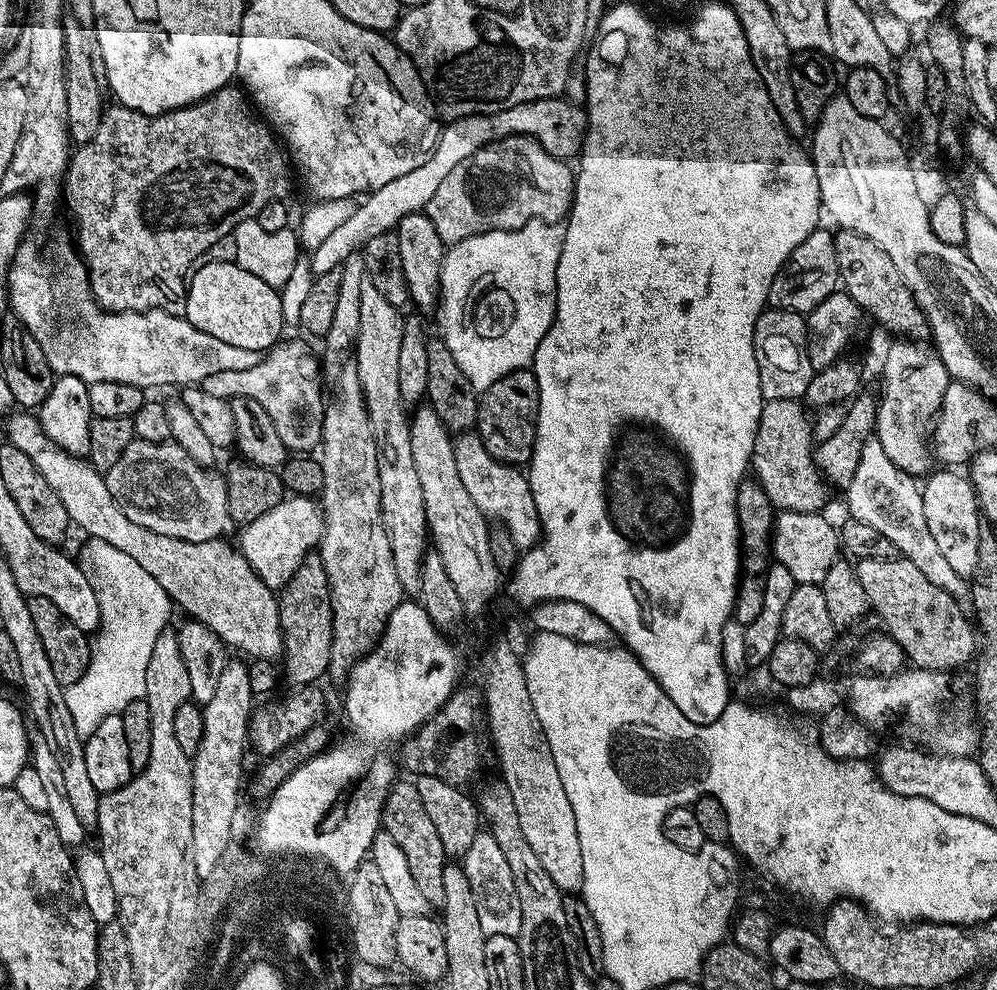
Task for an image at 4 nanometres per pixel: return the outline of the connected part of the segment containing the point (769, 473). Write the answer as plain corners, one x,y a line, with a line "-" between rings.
765,400
762,414
758,418
758,430
754,438
754,450
750,461
750,472
755,483
770,498
773,509
780,512
820,512
828,500
830,488
822,479
814,459
812,421
805,405
800,400

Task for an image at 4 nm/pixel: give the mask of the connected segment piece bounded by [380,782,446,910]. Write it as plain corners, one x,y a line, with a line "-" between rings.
393,783
386,802
384,813
380,819
383,831
398,842
398,850
406,854
406,866
410,866
410,874
414,877
414,883
418,890
425,896
426,902
433,909
443,909
446,898
446,886
442,882
442,870
446,863
446,857
442,850
442,838
438,838
438,830
434,830
434,821
430,814
426,814
426,806
418,795
415,783

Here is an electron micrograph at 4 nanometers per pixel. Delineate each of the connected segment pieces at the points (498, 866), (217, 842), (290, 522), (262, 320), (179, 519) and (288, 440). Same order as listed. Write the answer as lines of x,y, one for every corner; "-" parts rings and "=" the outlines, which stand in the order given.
481,830
470,842
470,850
462,857
462,863
466,870
466,878
470,878
470,890
474,890
474,902
478,905
478,918
482,922
482,930
488,937
494,934
506,934
519,937
522,926
522,906
518,902
518,890
514,890
514,874
510,874
510,865
506,863
498,842
486,830
=
229,659
228,665
222,670
216,692
210,698
210,702
202,705
202,738
198,743
197,752
190,757
192,761
192,802
194,804
192,861
195,871
206,872
208,868
218,866
230,852
228,843
232,840
232,823
236,820
236,807
240,804
240,783
244,780
244,747
247,749
250,744
248,722
254,711
248,664
243,659
240,660
=
292,494
281,500
278,506
274,506
274,510
270,510
270,514
262,514
262,518
243,525
239,532
238,551
246,558
246,562
250,562
250,566
258,574
258,578
262,578
262,582
266,582
268,588
282,590
288,585
290,578
294,578
302,561
319,545
320,537
324,535
324,513
321,505
315,499
=
230,261
210,262
191,273
187,286
188,297
182,312
198,331
222,338
230,346
242,346
242,350
258,353
271,349
281,339
280,331
284,328
281,293
266,286
262,278
254,278
250,270
242,270
242,266
=
134,439
130,446
126,446
122,458
118,458
114,466
110,466
104,481
114,502
118,502
122,514
126,514
130,522
138,522
138,526
146,526
146,530
154,530
154,534
166,534
182,542
206,542
221,539
225,535
223,532
233,527
223,475
219,471
208,472
212,471
196,464
194,458
190,458
190,454
186,454
180,444
159,444
=
302,341
284,343
277,343
258,362
258,366
250,366
250,370
226,370
222,374
210,374
210,378
202,381
202,387
206,394
214,394
214,398
223,400
233,396
254,398
254,402
258,402
262,410
270,414
274,430
278,430
289,453
308,454
319,449
320,441
324,438
326,392
324,396
320,389
322,364
317,357
315,360
308,353
308,348

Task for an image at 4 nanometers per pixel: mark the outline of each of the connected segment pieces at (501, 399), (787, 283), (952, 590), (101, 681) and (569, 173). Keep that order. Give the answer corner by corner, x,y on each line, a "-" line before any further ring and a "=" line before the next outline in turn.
520,368
479,393
475,431
494,458
503,464
524,466
531,461
536,441
536,415
540,413
540,391
535,372
=
818,226
804,239
802,246
798,246
792,251
790,258
784,260
770,286
768,304
787,312
807,314
815,310
829,294
837,291
840,283
840,267
834,250
834,235
831,231
827,232
824,226
=
876,439
867,440
862,446
862,456
858,458
858,470
854,470
854,482
846,489
848,496
848,516
853,521
872,526
878,534
885,535
896,547
903,559
914,562
934,586
946,590
950,595
964,598
969,595
970,584
963,576
946,562
938,542
934,542
934,534
930,534
930,526
926,526
926,510
924,509
924,493
917,477
906,474
886,458
886,450
882,450
882,442
=
91,538
83,541
84,549
78,555
80,569
86,574
90,586
94,586
94,594
98,598
100,626
91,641
92,657
88,659
88,669
78,682
67,685
64,690
66,706
70,706
70,715
74,717
74,726
82,737
94,734
94,730
102,723
102,718
118,716
130,706
130,702
145,699
146,665
150,662
150,654
154,650
154,642
169,627
168,619
174,613
172,599
158,586
151,574
146,574
134,558
130,558
123,550
110,546
107,542
=
502,136
484,145
468,158
462,158
442,182
438,191
430,198
427,214
438,230
445,246
462,242
471,236
494,230
514,230
531,220
545,220
547,224
561,223
572,211
572,196
576,193
576,177
569,161
551,156
532,136

